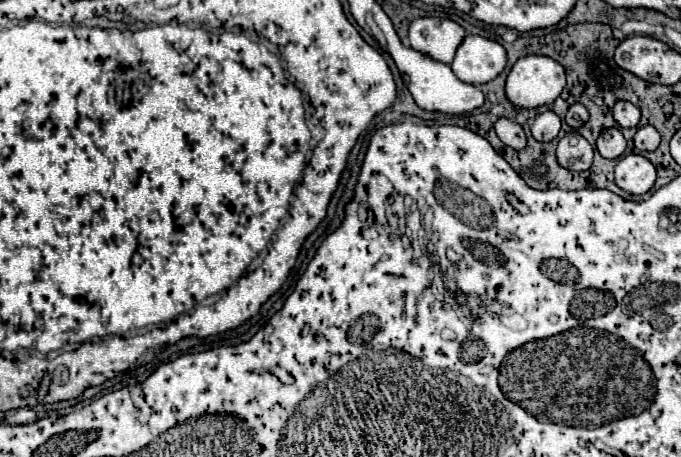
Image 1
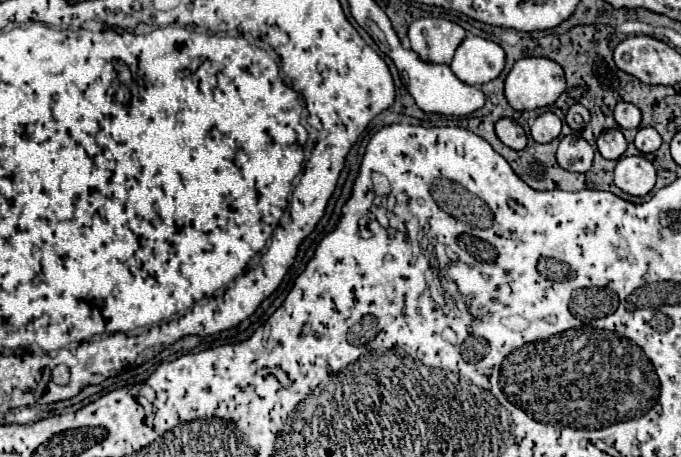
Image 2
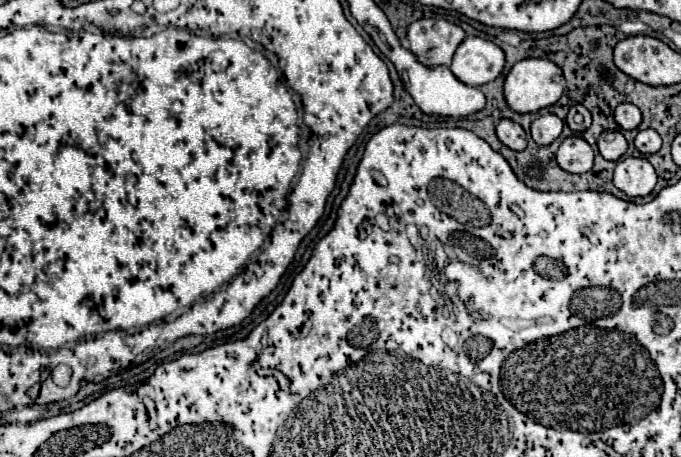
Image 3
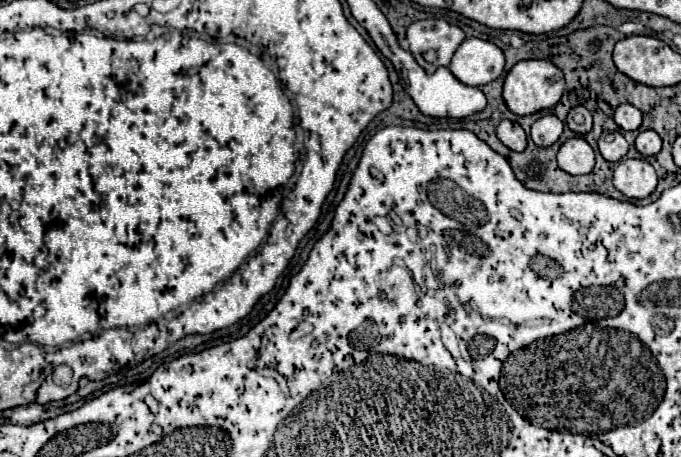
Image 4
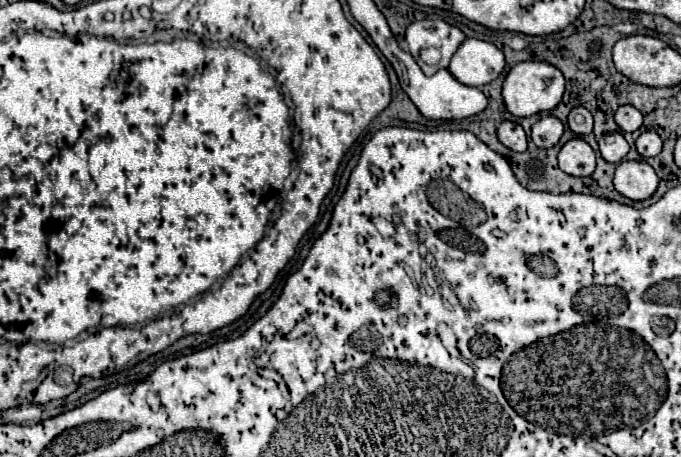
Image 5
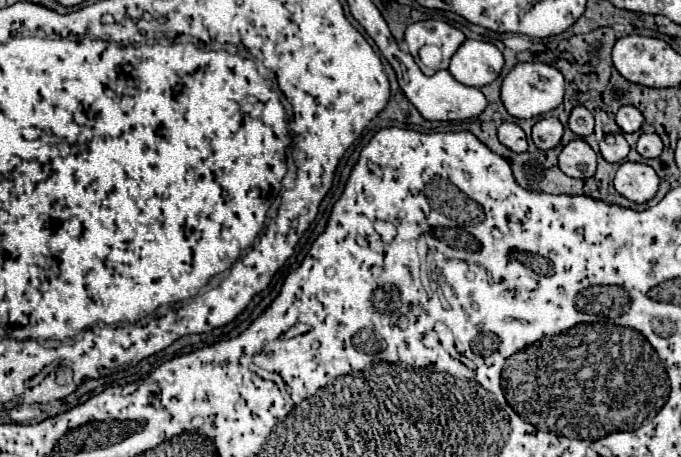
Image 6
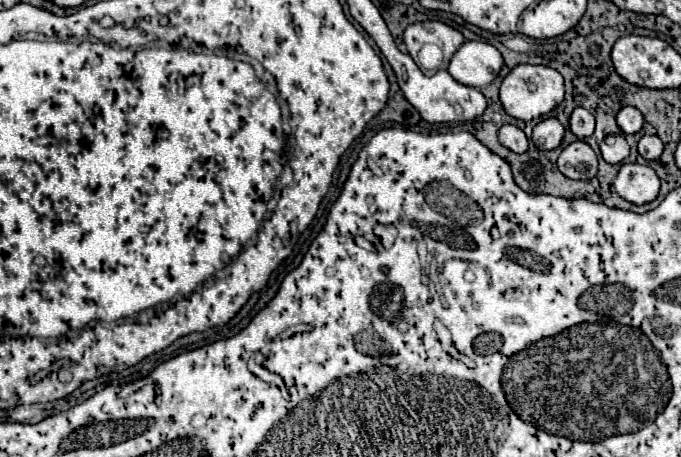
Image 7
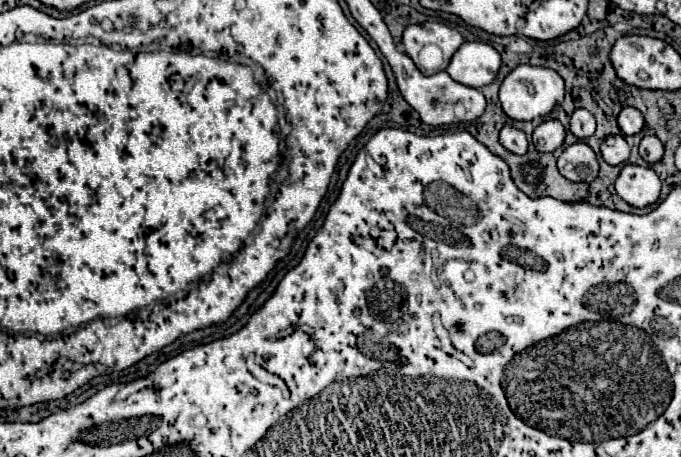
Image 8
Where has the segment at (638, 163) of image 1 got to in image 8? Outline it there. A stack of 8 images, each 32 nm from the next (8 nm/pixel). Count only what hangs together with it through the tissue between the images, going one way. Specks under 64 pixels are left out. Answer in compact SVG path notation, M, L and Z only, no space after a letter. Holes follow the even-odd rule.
M626 164L616 180L616 192L630 206L644 208L658 200L660 196L660 178L652 168Z

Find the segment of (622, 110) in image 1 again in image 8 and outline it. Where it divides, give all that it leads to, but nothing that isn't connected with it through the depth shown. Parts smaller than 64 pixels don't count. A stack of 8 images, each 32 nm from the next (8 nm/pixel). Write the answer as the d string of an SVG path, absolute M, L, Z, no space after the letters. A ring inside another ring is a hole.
M624 108L618 114L618 126L624 136L634 136L644 128L644 116L636 108Z

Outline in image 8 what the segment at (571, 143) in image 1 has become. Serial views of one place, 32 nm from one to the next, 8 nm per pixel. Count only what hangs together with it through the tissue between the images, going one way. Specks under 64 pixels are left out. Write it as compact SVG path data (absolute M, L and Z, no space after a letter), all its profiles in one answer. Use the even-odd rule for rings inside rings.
M576 142L560 154L558 170L566 180L592 182L598 176L598 160L588 144Z

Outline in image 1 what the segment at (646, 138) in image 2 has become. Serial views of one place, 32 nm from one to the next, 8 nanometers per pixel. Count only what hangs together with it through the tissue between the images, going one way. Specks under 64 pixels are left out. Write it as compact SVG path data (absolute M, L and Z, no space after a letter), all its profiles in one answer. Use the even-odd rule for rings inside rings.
M644 126L644 128L638 128L636 136L634 136L634 146L640 150L640 152L652 152L660 146L660 134L654 126Z

